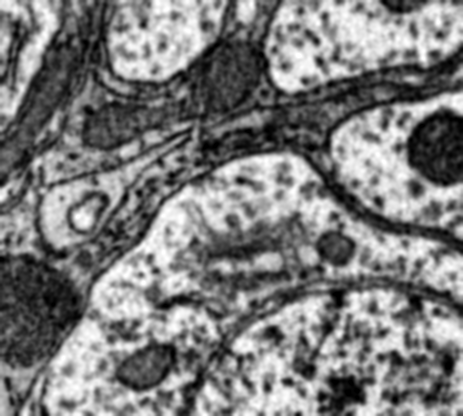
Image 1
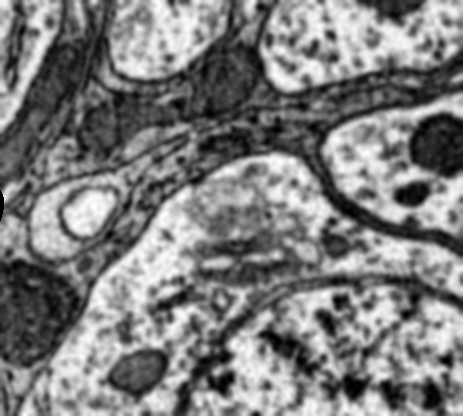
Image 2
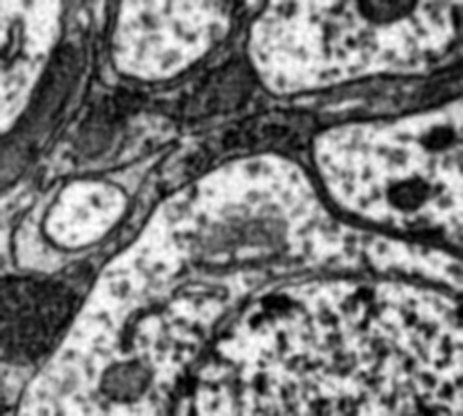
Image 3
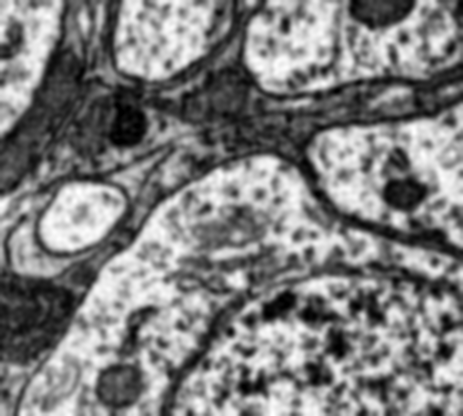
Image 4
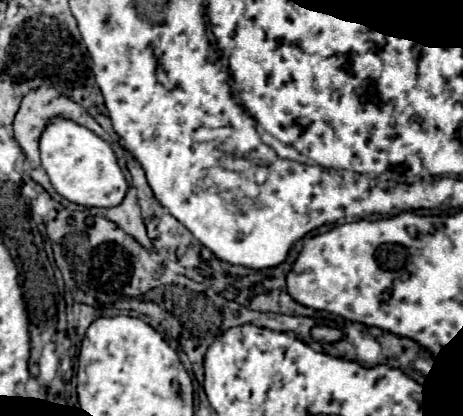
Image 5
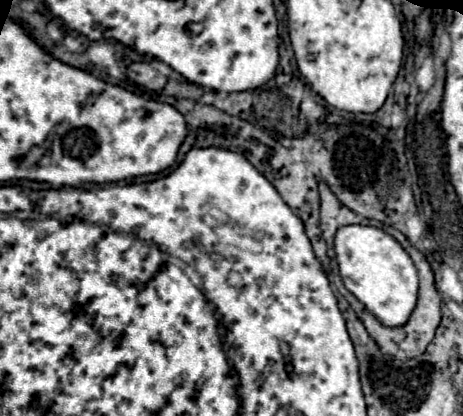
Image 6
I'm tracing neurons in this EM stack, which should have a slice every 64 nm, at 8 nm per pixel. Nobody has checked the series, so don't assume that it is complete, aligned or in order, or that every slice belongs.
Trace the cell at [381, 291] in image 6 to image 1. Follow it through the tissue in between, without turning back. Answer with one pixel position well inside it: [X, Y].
[83, 218]

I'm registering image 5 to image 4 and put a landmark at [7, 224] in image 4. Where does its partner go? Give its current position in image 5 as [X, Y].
[14, 147]

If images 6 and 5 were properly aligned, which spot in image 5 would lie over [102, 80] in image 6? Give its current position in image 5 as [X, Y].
[372, 322]

